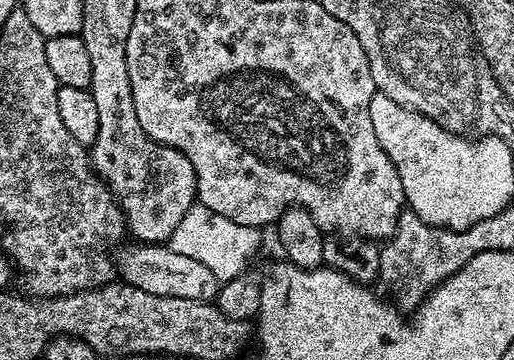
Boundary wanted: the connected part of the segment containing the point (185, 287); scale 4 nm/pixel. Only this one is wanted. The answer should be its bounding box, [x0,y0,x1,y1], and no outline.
[116,245,220,303]

